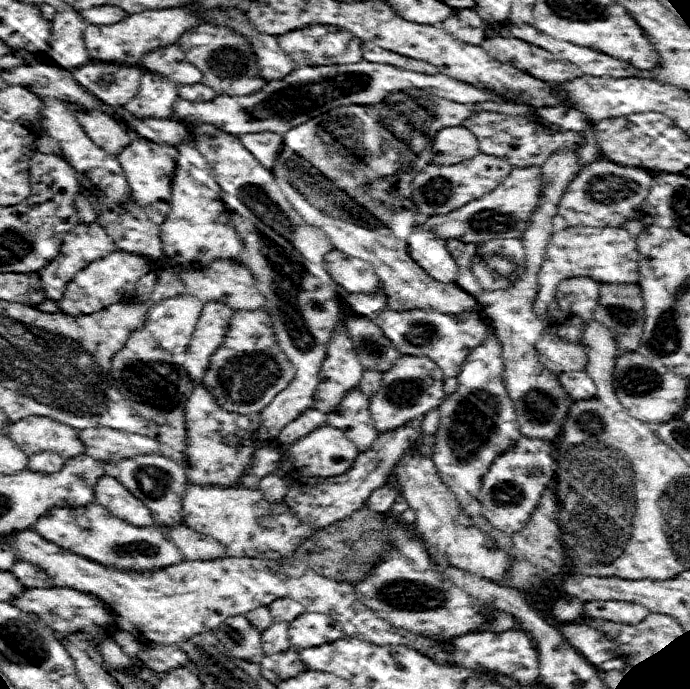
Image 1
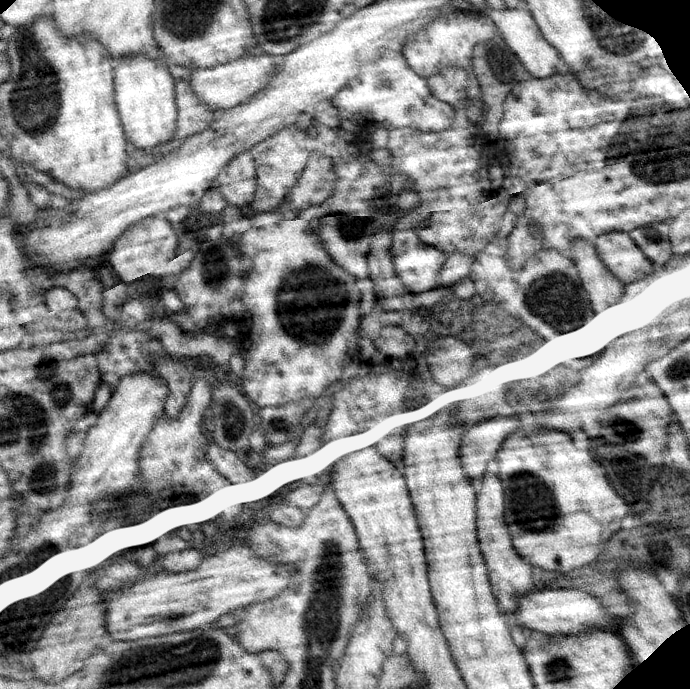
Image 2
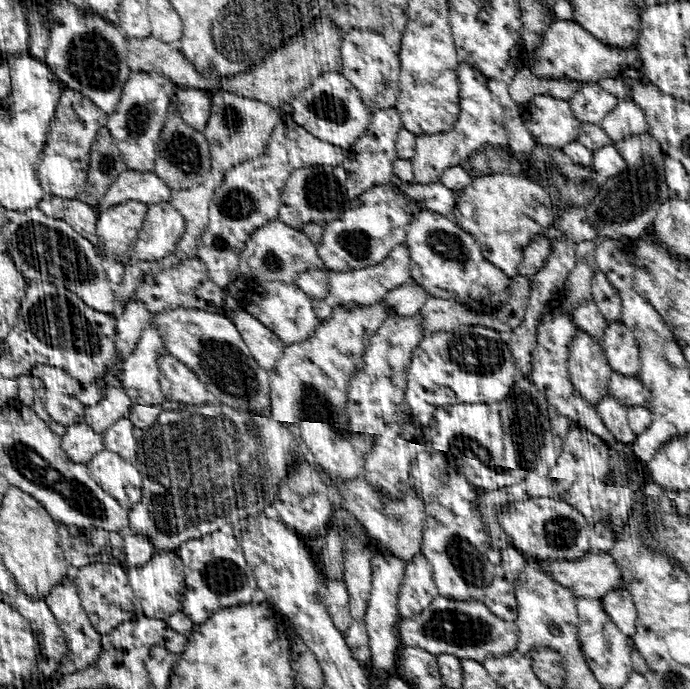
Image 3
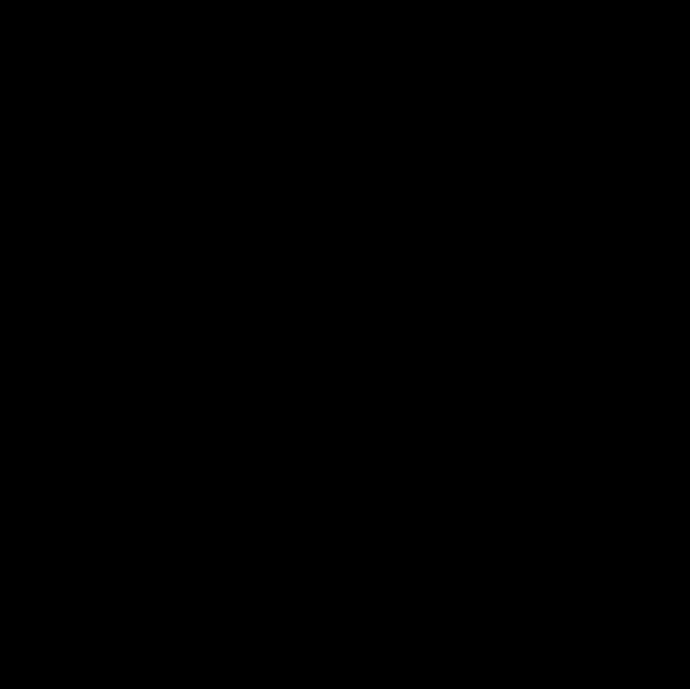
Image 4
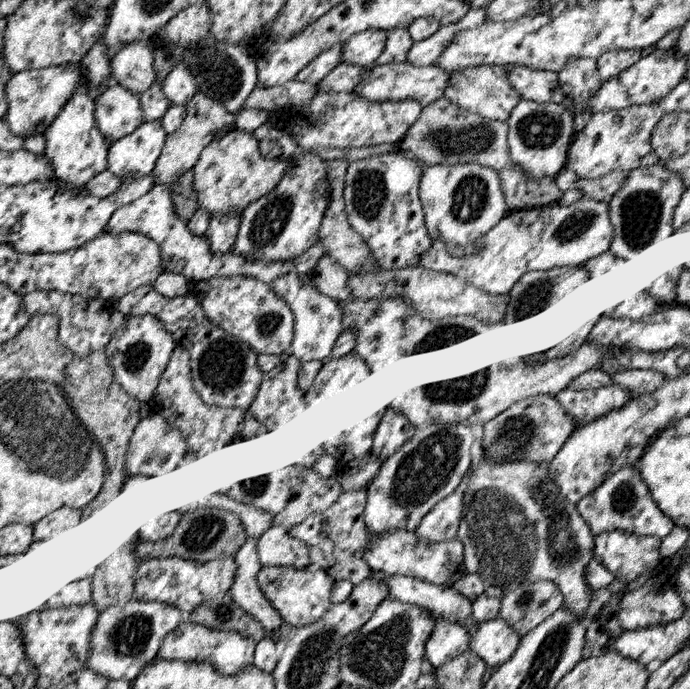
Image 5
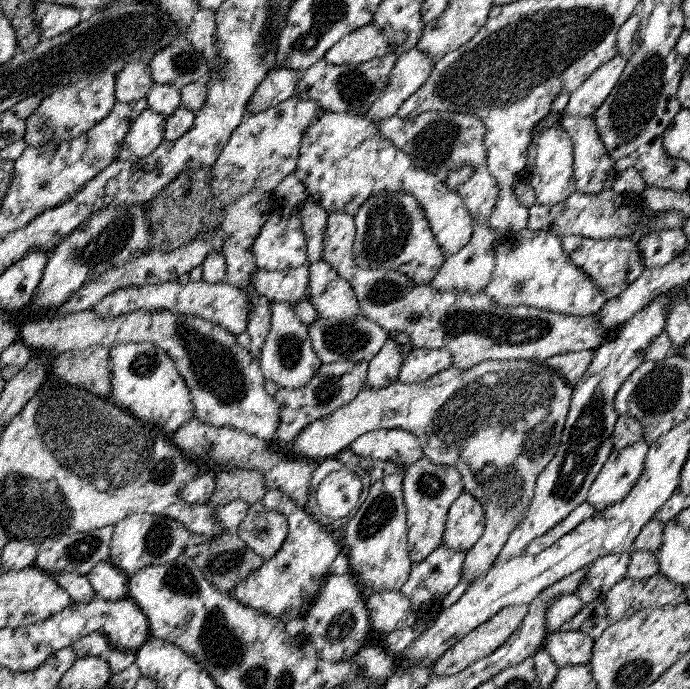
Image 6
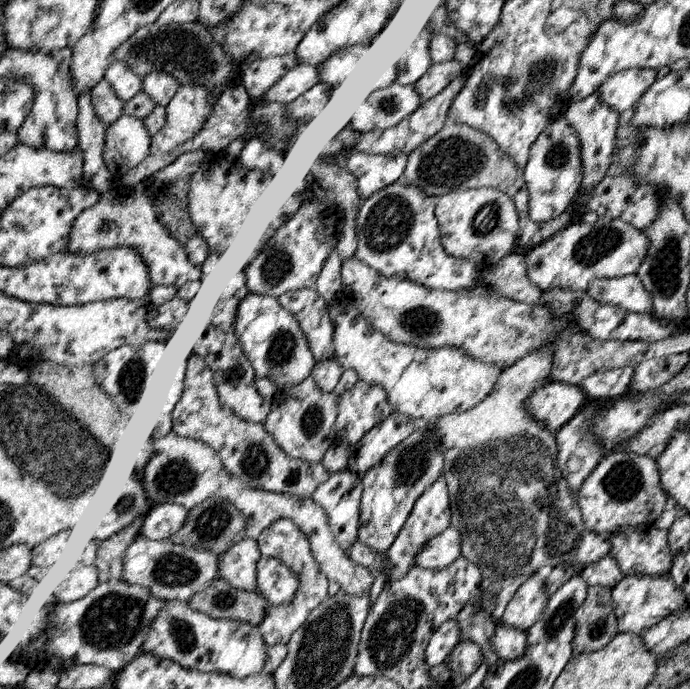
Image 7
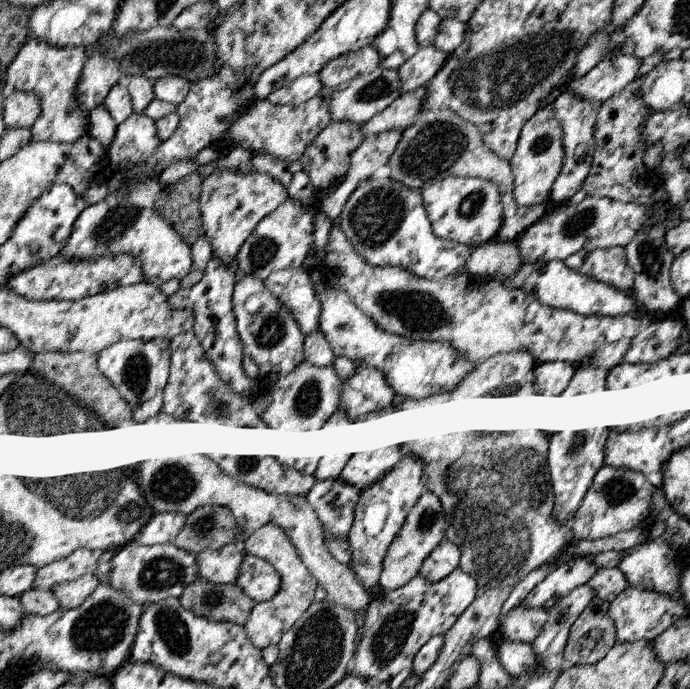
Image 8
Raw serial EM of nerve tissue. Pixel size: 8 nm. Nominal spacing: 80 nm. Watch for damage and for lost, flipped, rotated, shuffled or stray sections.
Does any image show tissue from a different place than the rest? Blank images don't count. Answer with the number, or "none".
2

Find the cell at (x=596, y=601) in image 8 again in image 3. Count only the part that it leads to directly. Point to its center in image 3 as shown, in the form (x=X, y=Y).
(x=80, y=546)

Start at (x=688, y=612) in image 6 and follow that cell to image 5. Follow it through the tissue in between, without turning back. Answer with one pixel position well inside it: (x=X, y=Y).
(x=599, y=687)

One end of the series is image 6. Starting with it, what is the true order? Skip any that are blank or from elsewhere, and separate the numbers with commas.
6, 1, 8, 7, 3, 5

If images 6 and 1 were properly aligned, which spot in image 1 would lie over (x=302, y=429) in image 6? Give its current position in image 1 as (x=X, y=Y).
(x=468, y=330)

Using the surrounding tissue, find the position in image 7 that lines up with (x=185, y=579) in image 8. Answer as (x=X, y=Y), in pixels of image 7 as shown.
(x=194, y=577)

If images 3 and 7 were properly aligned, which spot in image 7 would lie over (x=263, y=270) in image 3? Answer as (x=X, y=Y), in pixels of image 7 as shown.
(x=316, y=434)

